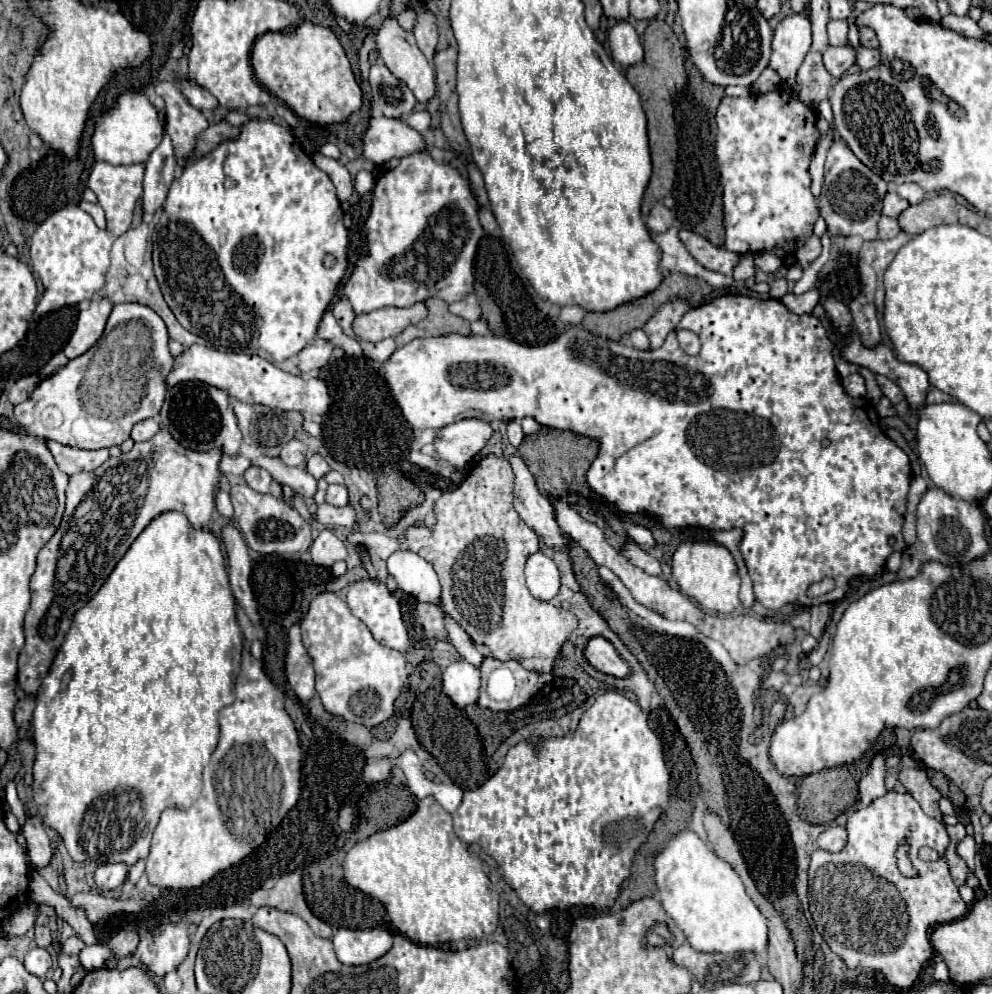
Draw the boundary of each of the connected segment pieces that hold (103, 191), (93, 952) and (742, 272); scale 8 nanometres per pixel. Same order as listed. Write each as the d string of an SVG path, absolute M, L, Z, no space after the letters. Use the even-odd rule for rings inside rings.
M96 162L90 178L88 178L88 188L92 188L100 200L100 206L106 212L108 220L108 232L118 238L122 236L130 224L132 224L132 214L138 198L142 196L142 178L144 178L144 164L130 164L130 166L112 166L108 162Z
M96 944L96 946L84 946L84 950L80 952L80 962L86 970L94 970L104 966L104 944Z
M744 254L744 256L740 256L738 264L734 266L734 280L740 282L740 280L746 280L750 276L754 276L754 260L750 254Z

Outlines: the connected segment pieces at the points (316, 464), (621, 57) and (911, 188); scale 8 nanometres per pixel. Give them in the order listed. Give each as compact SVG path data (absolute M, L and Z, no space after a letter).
M312 454L312 456L308 458L308 466L306 466L306 470L308 470L316 480L320 480L330 468L328 468L326 460L324 460L320 454Z
M626 20L618 22L610 34L608 34L608 42L610 42L610 52L616 64L620 64L622 70L638 64L644 60L644 50L640 44L640 36L636 34L634 26L630 26Z
M900 184L900 186L896 186L896 192L902 198L906 198L910 204L920 204L926 196L926 192L918 184Z

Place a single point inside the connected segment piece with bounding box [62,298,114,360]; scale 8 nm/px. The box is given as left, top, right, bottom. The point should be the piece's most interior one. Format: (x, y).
(91, 321)

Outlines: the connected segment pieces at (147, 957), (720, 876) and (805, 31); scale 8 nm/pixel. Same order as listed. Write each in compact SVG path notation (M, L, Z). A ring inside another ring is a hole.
M188 922L166 924L156 930L141 929L140 942L134 956L156 976L166 976L176 970L188 956Z
M684 830L656 856L656 886L666 914L684 932L698 952L760 954L768 946L768 928L762 912L750 900L740 876L720 860L694 832Z
M792 14L784 18L774 30L770 68L774 68L782 82L794 86L796 68L810 48L810 20L806 14Z

